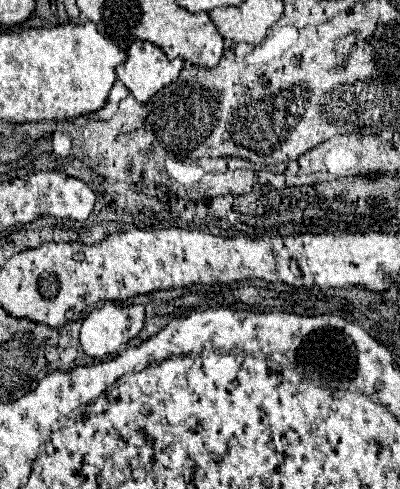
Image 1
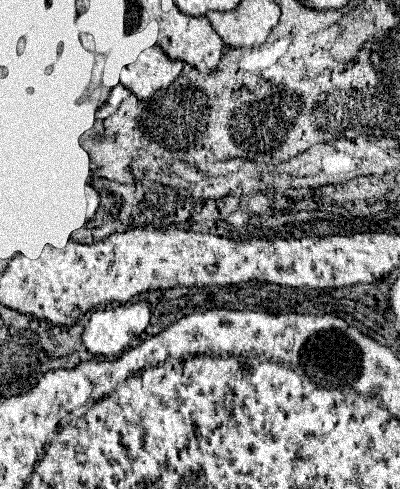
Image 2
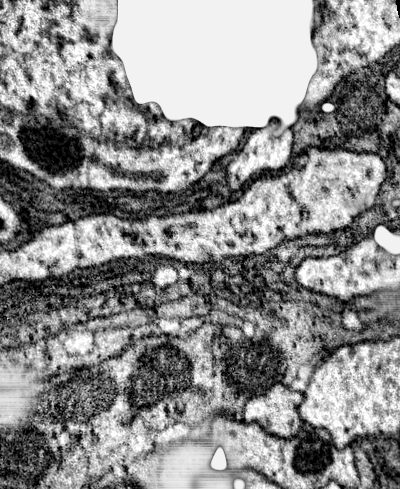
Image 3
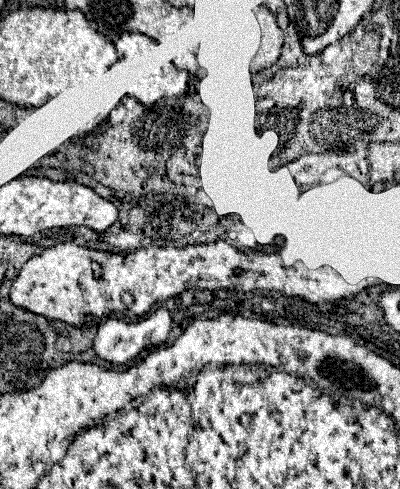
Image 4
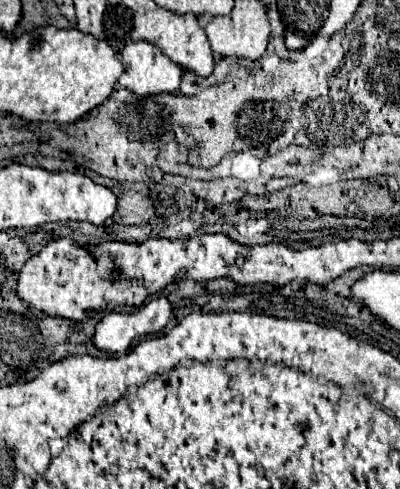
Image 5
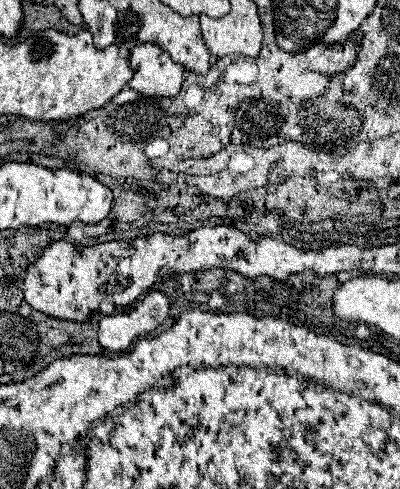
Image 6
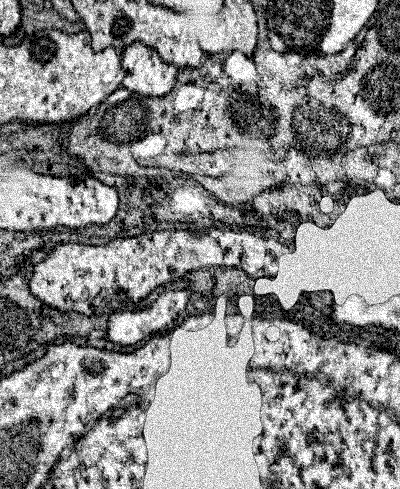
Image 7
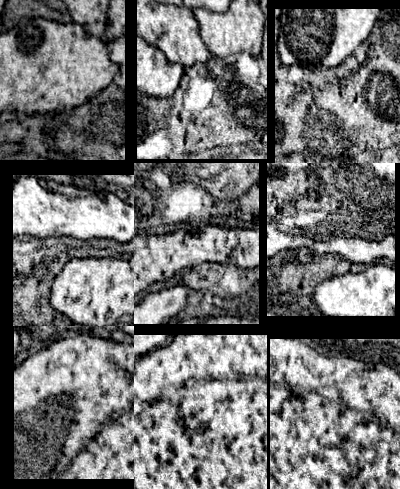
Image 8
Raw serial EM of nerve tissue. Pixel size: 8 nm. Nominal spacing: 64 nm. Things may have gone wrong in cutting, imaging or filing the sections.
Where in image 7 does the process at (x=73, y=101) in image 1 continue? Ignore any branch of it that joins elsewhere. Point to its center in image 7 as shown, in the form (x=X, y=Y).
(x=51, y=78)

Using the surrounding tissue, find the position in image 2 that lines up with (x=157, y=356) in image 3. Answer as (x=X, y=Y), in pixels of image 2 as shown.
(x=262, y=142)

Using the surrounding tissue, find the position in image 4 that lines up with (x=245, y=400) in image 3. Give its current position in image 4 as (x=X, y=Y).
(x=184, y=93)

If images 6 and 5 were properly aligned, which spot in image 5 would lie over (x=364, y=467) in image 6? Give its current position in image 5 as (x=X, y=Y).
(x=352, y=465)

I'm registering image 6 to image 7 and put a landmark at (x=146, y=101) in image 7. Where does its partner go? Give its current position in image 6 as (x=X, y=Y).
(x=153, y=103)

